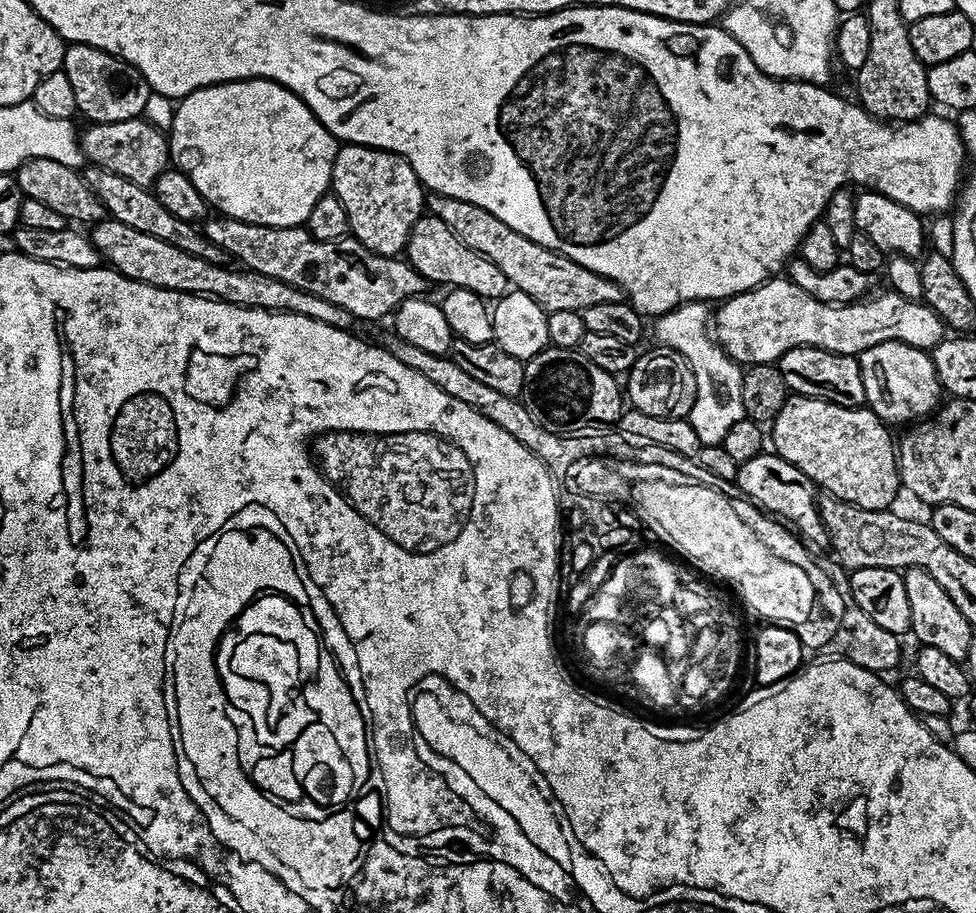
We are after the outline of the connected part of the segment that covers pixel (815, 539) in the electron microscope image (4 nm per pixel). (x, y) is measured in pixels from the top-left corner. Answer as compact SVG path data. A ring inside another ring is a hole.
M775 454L755 456L739 465L734 484L748 495L745 497L757 508L791 525L809 545L828 544L828 534L820 517L817 489L812 480L806 478L802 470L790 466L790 462Z

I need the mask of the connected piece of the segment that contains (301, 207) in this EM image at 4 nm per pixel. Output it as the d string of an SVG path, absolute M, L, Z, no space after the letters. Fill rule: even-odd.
M259 78L254 80L228 80L224 84L211 84L205 88L194 90L189 96L183 97L175 105L173 122L168 136L168 151L171 163L188 175L190 182L194 182L196 189L204 195L204 199L217 213L230 216L234 220L245 220L251 224L265 224L271 228L294 228L307 221L314 202L318 202L318 198L329 191L337 147L336 137L326 130L326 126L322 126L322 122L305 106L302 98L298 98L291 90L283 88L273 80Z

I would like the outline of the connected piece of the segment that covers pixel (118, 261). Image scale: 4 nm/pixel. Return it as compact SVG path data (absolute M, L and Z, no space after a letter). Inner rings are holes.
M111 218L99 220L91 225L90 239L111 267L124 277L142 281L143 284L169 288L175 292L189 292L195 296L210 296L213 300L225 300L243 308L298 314L345 330L351 329L351 324L354 324L349 312L342 310L342 306L334 306L334 302L326 302L326 298L318 298L306 290L278 282L278 278L266 278L266 274L247 270L231 272L224 264L206 262L206 258L186 254L186 250L178 250L178 246L170 246L170 242L154 238L154 234L142 234L142 230L126 226L126 222Z

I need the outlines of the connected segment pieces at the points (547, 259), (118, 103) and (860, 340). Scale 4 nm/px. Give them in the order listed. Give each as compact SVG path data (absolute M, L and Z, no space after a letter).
M432 194L427 197L426 208L431 215L442 218L442 222L446 222L446 226L450 226L450 230L454 230L454 234L470 246L470 250L488 256L490 262L506 274L509 285L515 291L530 294L530 298L534 298L534 302L538 302L538 306L542 306L547 313L554 310L583 312L595 304L625 299L624 291L610 278L594 274L594 270L586 270L586 266L578 266L578 262L570 257L518 234L518 230L510 230L502 218L494 218L490 210L482 210L482 206L474 206L474 202Z
M69 43L64 50L62 71L66 78L70 78L77 113L81 117L84 115L85 121L105 124L135 120L145 115L147 98L144 97L144 92L149 88L146 78L119 56L111 56L89 44Z
M773 278L758 287L752 288L748 292L743 292L737 296L729 296L727 300L719 305L720 308L714 312L714 339L720 345L720 349L725 352L730 359L735 360L741 366L749 366L753 364L773 364L775 365L782 358L782 354L786 354L795 348L821 348L827 352L837 352L843 356L859 357L861 352L870 350L870 346L878 346L882 342L902 342L909 344L915 348L923 348L931 350L938 346L938 342L942 342L946 338L946 326L942 322L942 318L938 318L938 314L930 305L919 300L907 300L893 290L886 291L885 296L873 295L871 298L857 300L854 304L827 304L826 302L818 302L818 298L814 298L810 294L806 294L806 290L802 290L802 286L798 286L794 281L787 278Z

